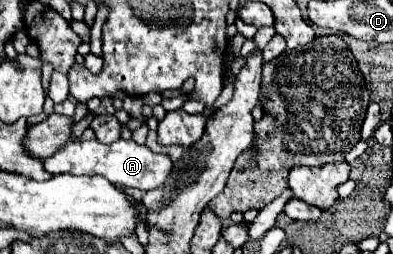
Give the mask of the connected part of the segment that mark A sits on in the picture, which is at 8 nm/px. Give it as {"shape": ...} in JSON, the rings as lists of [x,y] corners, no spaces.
{"shape":[[[119,139],[113,145],[105,145],[101,141],[73,141],[65,149],[59,149],[53,157],[45,159],[45,169],[49,173],[71,173],[71,175],[103,175],[113,185],[133,187],[141,191],[157,189],[167,183],[173,173],[173,161],[169,155],[153,153],[145,145],[135,143],[133,139]]]}

